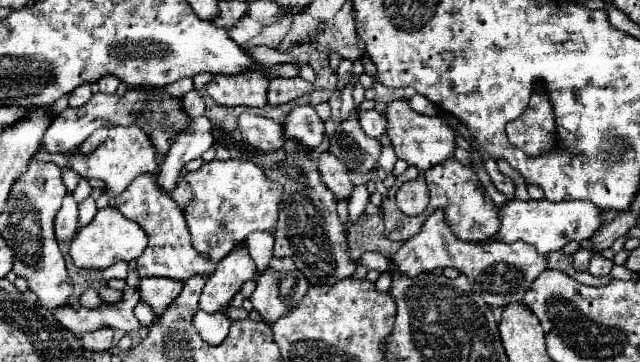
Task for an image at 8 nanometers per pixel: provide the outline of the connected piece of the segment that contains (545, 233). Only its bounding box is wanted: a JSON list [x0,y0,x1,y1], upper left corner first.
[497,200,601,254]

